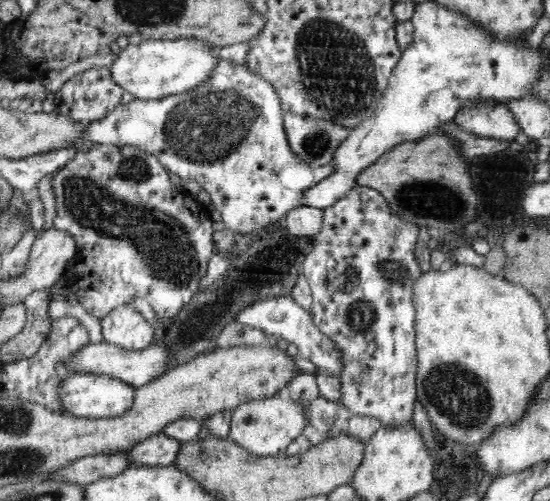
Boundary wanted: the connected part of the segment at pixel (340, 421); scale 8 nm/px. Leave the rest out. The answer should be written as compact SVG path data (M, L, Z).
M319 397L307 407L307 416L309 421L303 435L309 440L311 447L349 431L351 412L339 403L331 403Z

